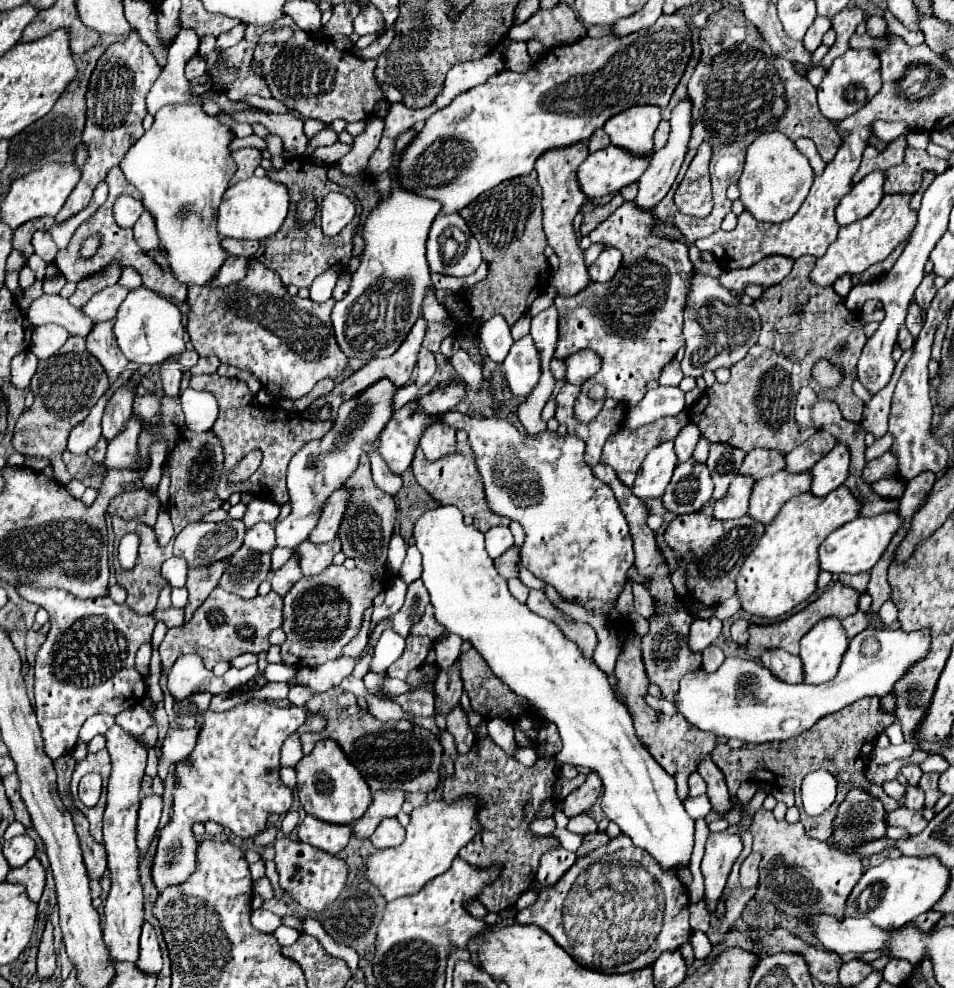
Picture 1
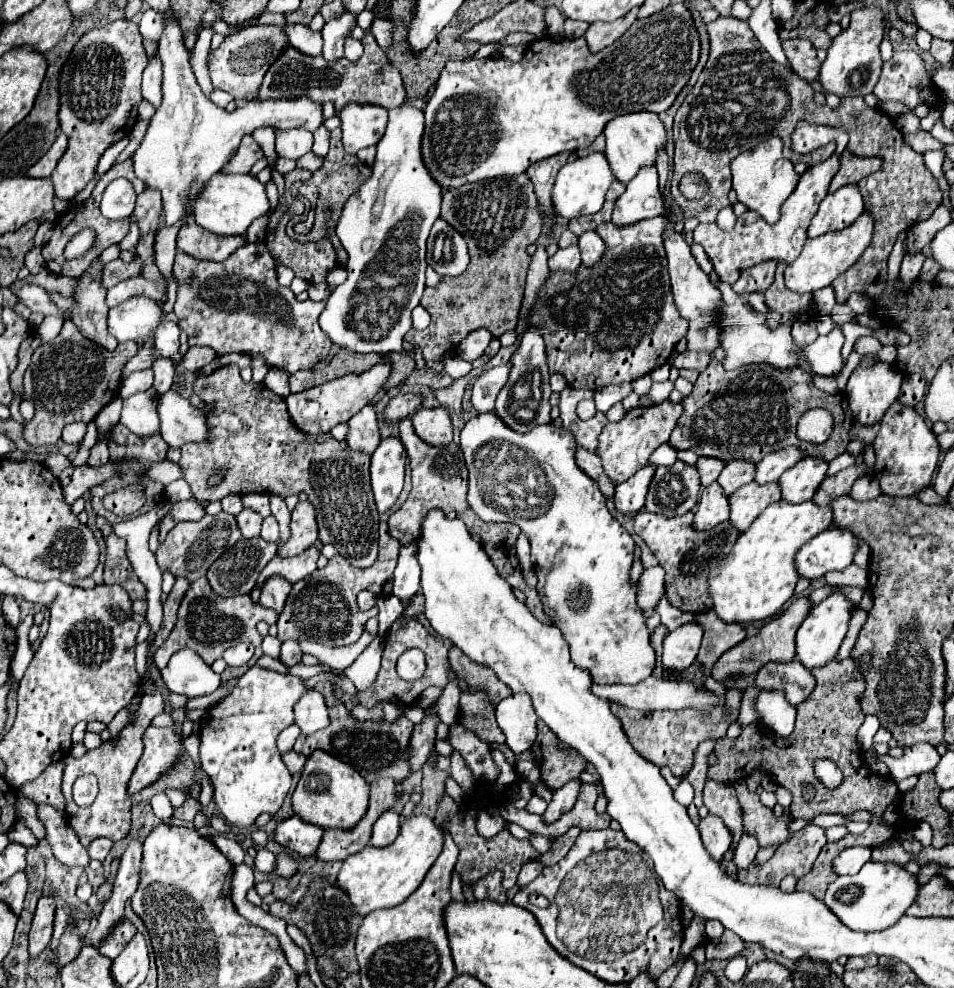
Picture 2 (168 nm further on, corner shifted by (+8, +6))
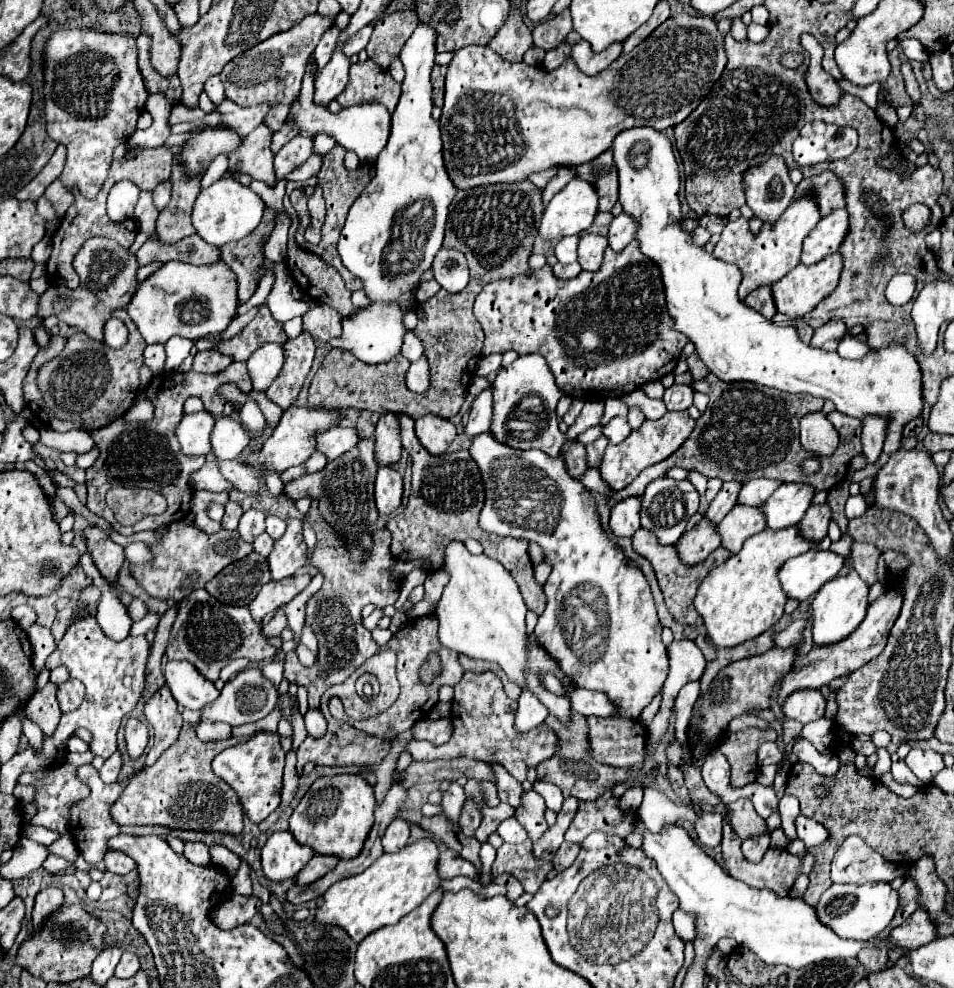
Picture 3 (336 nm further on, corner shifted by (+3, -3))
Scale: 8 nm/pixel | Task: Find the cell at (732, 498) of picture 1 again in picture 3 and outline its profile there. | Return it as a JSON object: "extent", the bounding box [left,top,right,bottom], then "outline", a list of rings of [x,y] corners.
{"extent":[677,515,721,565],"outline":[[[703,515],[703,519],[677,543],[679,557],[687,565],[697,565],[719,545],[721,545],[721,537],[717,533],[717,525],[707,521],[707,515]]]}

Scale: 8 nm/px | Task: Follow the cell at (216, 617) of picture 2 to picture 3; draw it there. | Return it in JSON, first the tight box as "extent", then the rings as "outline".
{"extent":[165,589,275,683],"outline":[[[195,589],[179,605],[179,613],[171,629],[165,655],[169,661],[185,659],[193,663],[209,681],[215,683],[219,679],[219,671],[229,661],[239,657],[247,657],[249,661],[271,659],[275,657],[275,649],[261,635],[261,625],[255,623],[247,605],[243,607],[223,605],[215,597],[211,597],[207,589]]]}

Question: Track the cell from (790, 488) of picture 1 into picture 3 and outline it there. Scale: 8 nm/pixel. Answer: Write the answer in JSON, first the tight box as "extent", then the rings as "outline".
{"extent":[717,505,767,553],"outline":[[[735,505],[717,529],[723,539],[723,547],[727,547],[731,553],[737,553],[747,537],[767,529],[767,517],[763,517],[761,507]]]}

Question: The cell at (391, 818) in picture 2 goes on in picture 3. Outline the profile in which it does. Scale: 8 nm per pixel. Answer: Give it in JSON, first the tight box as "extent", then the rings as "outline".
{"extent":[383,819,409,853],"outline":[[[395,819],[385,835],[383,835],[383,849],[385,853],[395,853],[399,851],[401,847],[407,845],[407,839],[409,839],[409,823],[405,819]]]}

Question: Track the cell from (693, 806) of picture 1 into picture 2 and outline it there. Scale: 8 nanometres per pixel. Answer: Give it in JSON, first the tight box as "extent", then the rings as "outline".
{"extent":[674,778,694,806],"outline":[[[680,778],[680,780],[682,782],[674,790],[674,800],[680,802],[682,806],[688,806],[692,802],[692,798],[694,798],[694,790],[692,790],[692,786],[690,786],[690,782],[686,778]]]}

